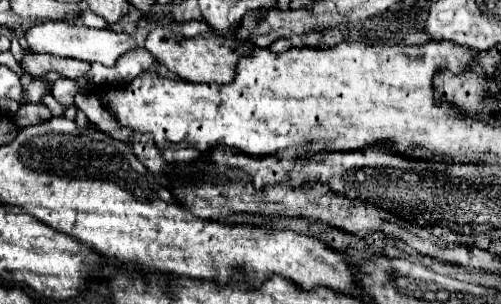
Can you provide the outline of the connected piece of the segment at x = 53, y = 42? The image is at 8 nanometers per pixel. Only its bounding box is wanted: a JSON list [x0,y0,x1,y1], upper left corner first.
[26,21,138,67]

